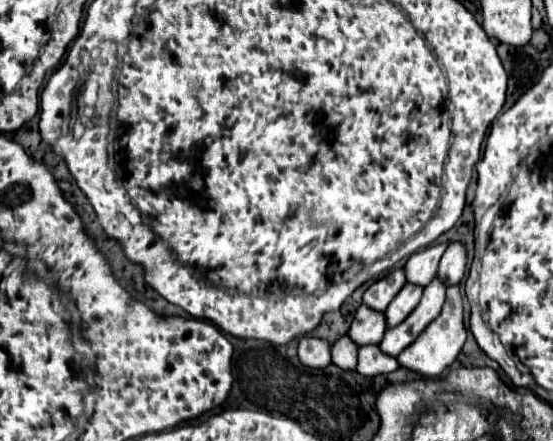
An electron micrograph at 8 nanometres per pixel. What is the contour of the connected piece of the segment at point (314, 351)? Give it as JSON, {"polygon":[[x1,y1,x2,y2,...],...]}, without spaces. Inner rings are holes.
{"polygon":[[302,337,298,341,298,357,300,363,308,369,324,369,332,365,328,341,316,337]]}

